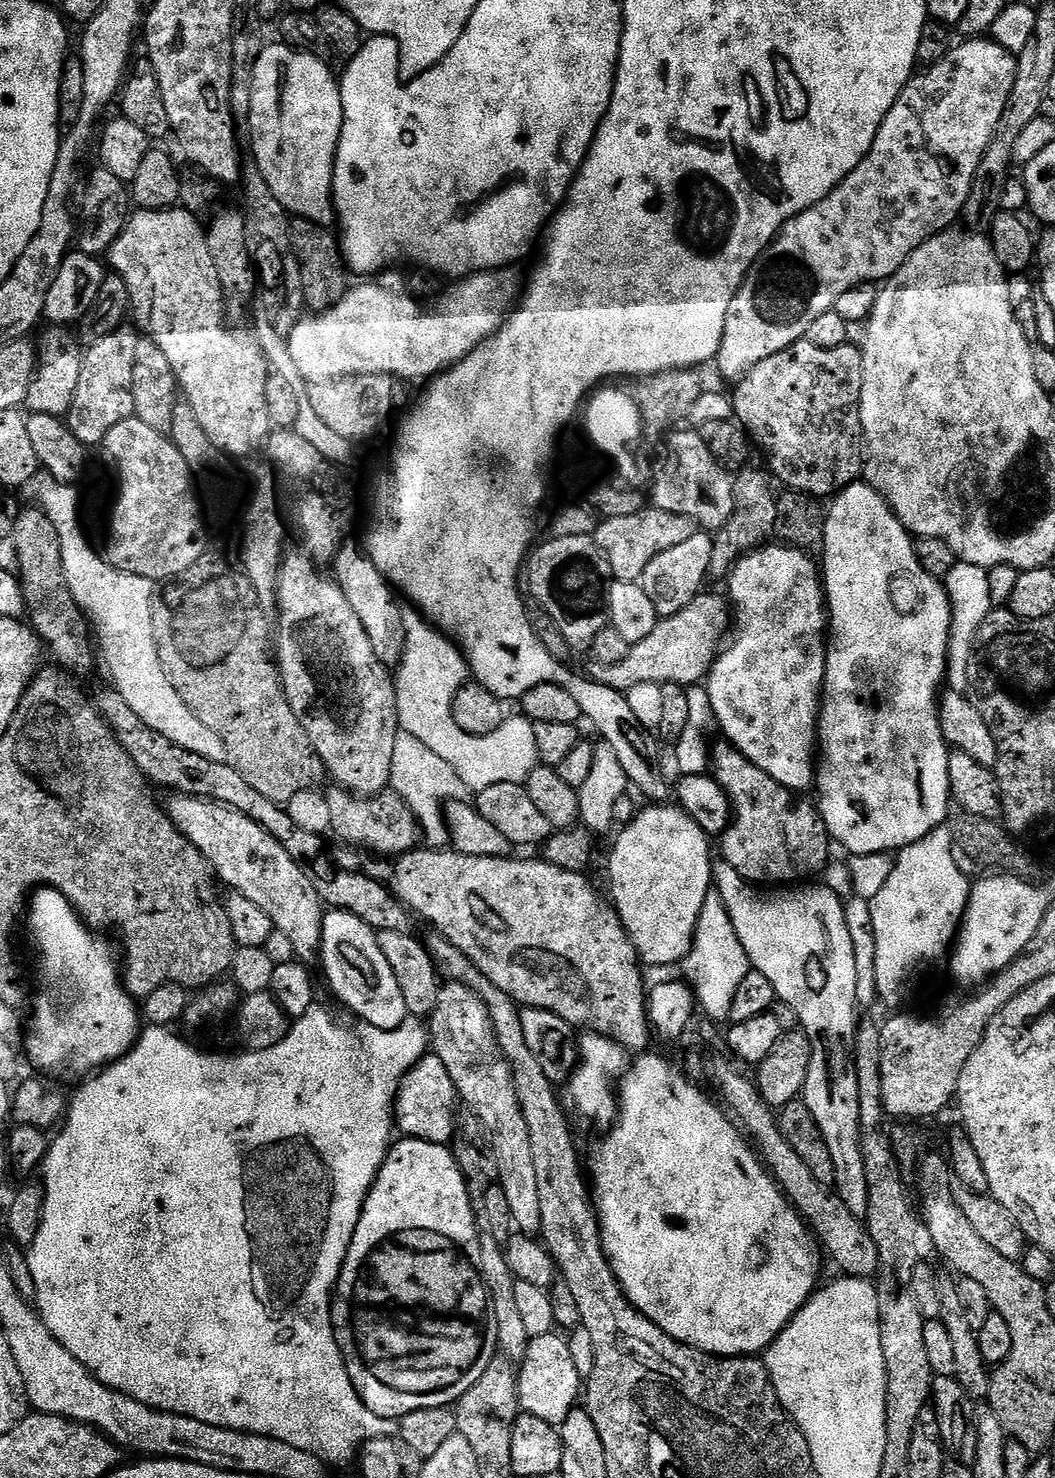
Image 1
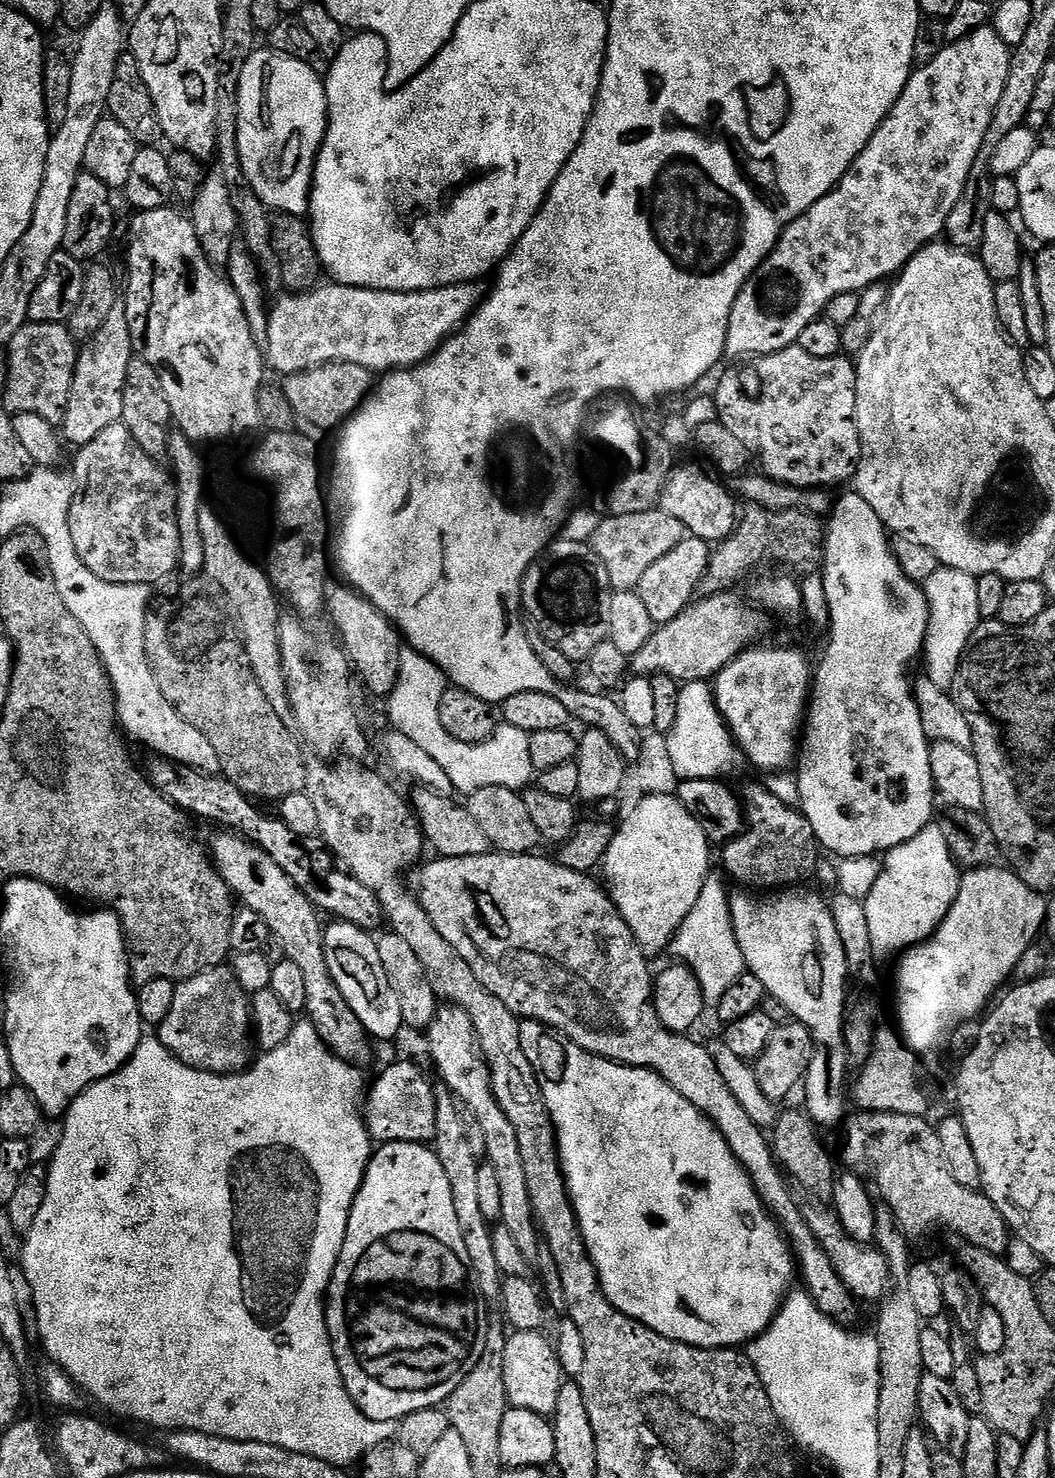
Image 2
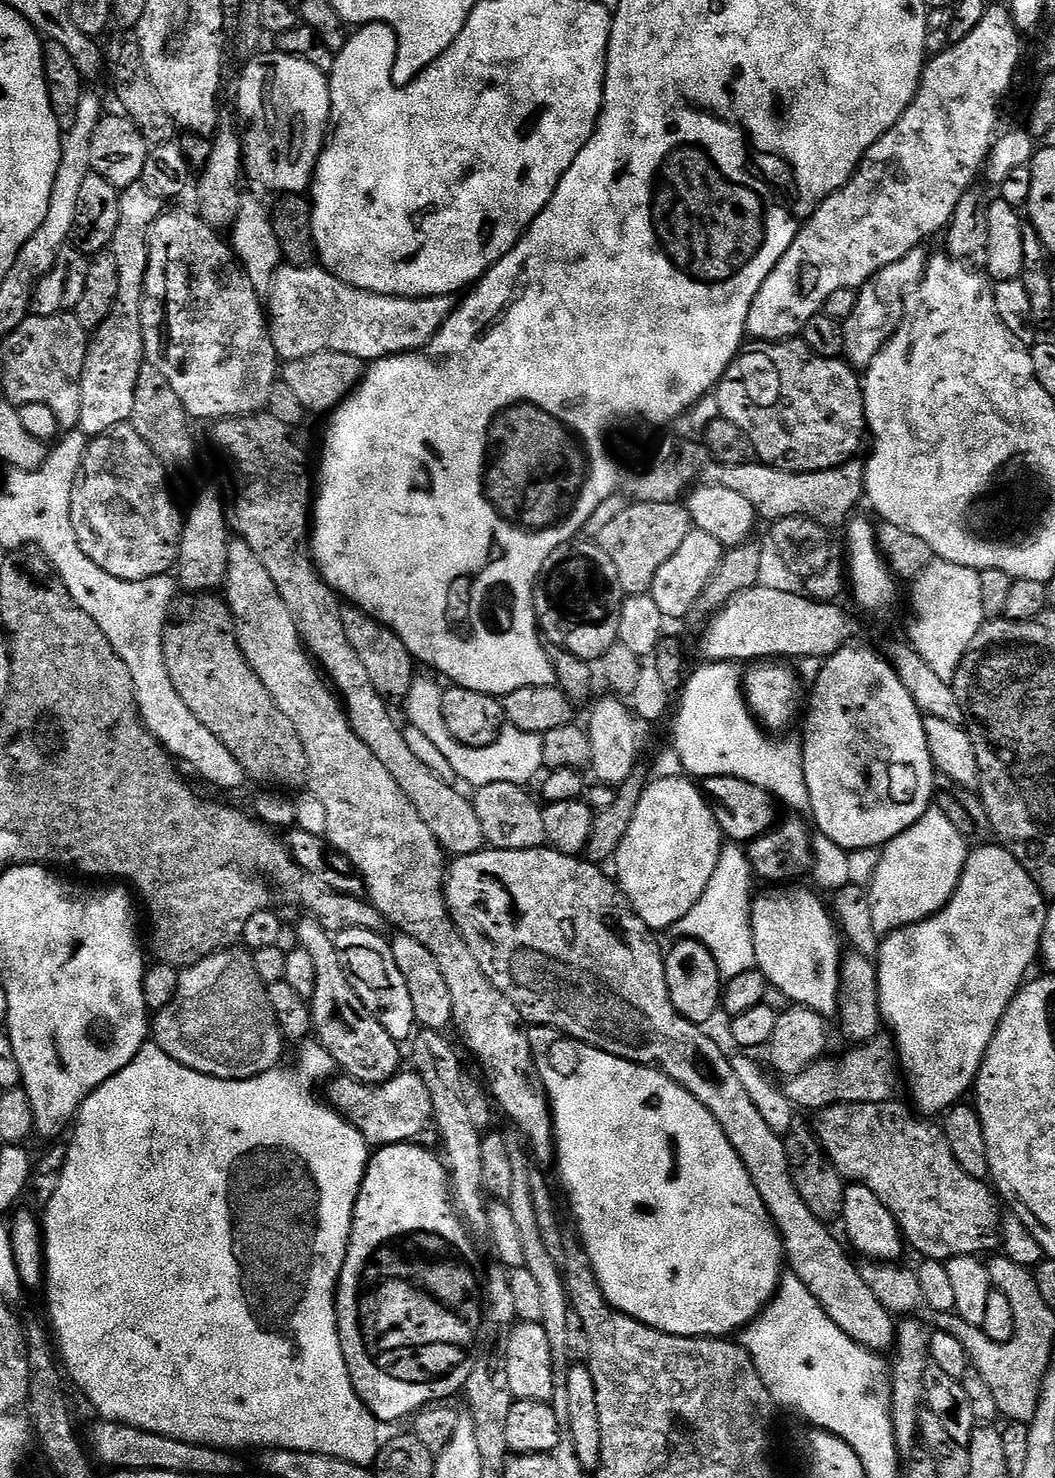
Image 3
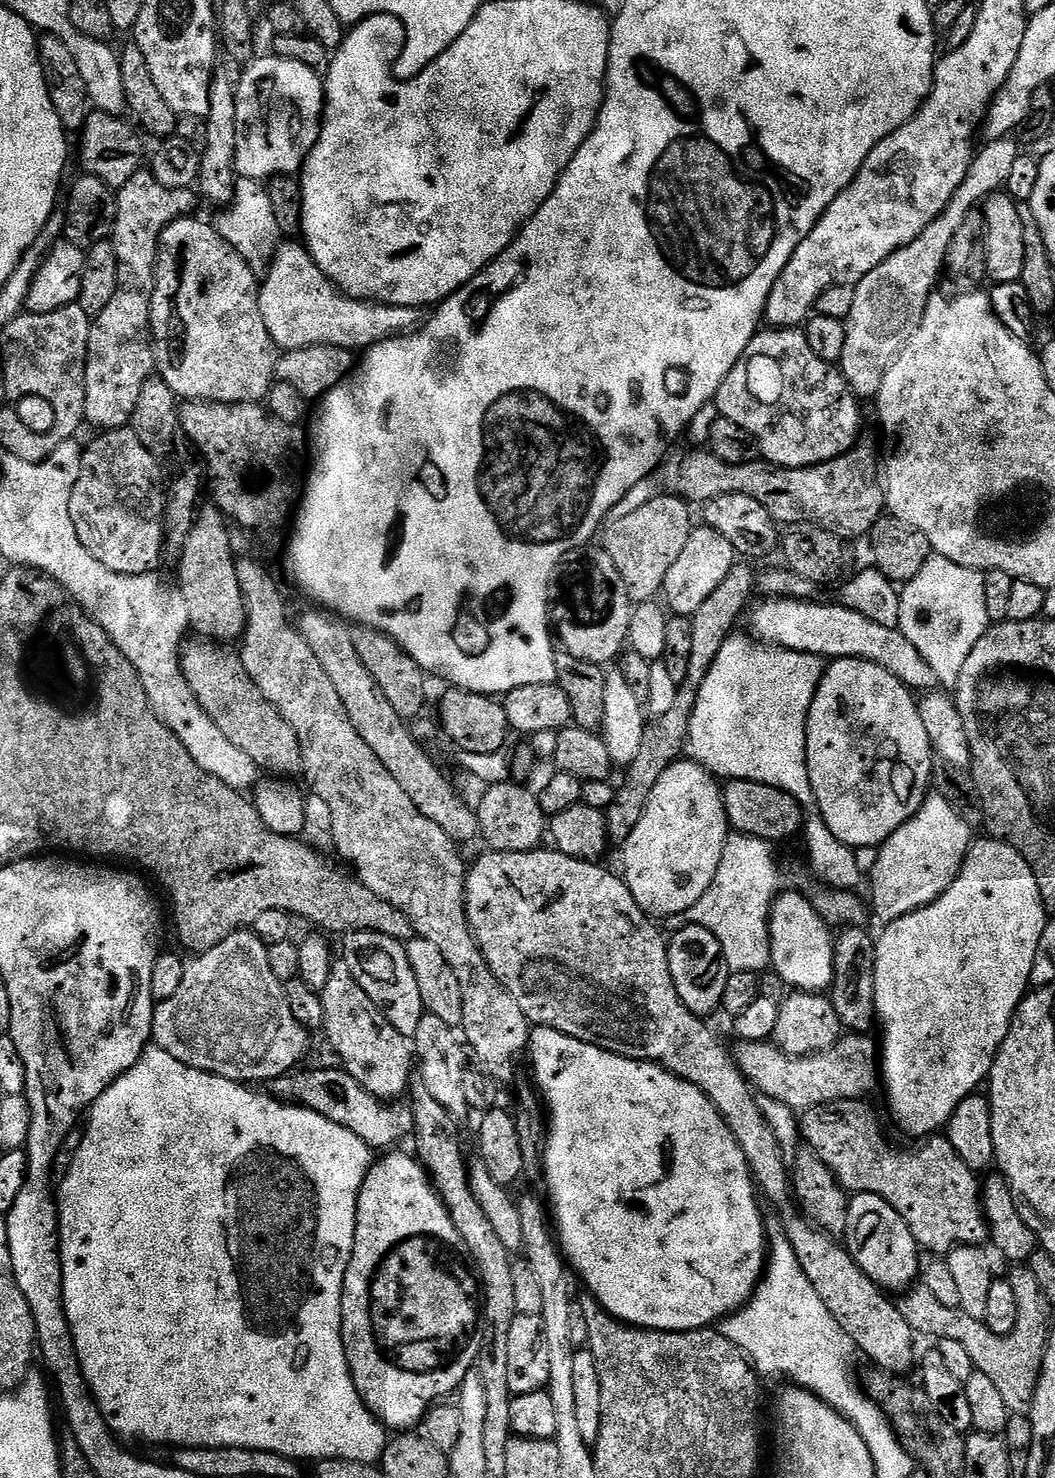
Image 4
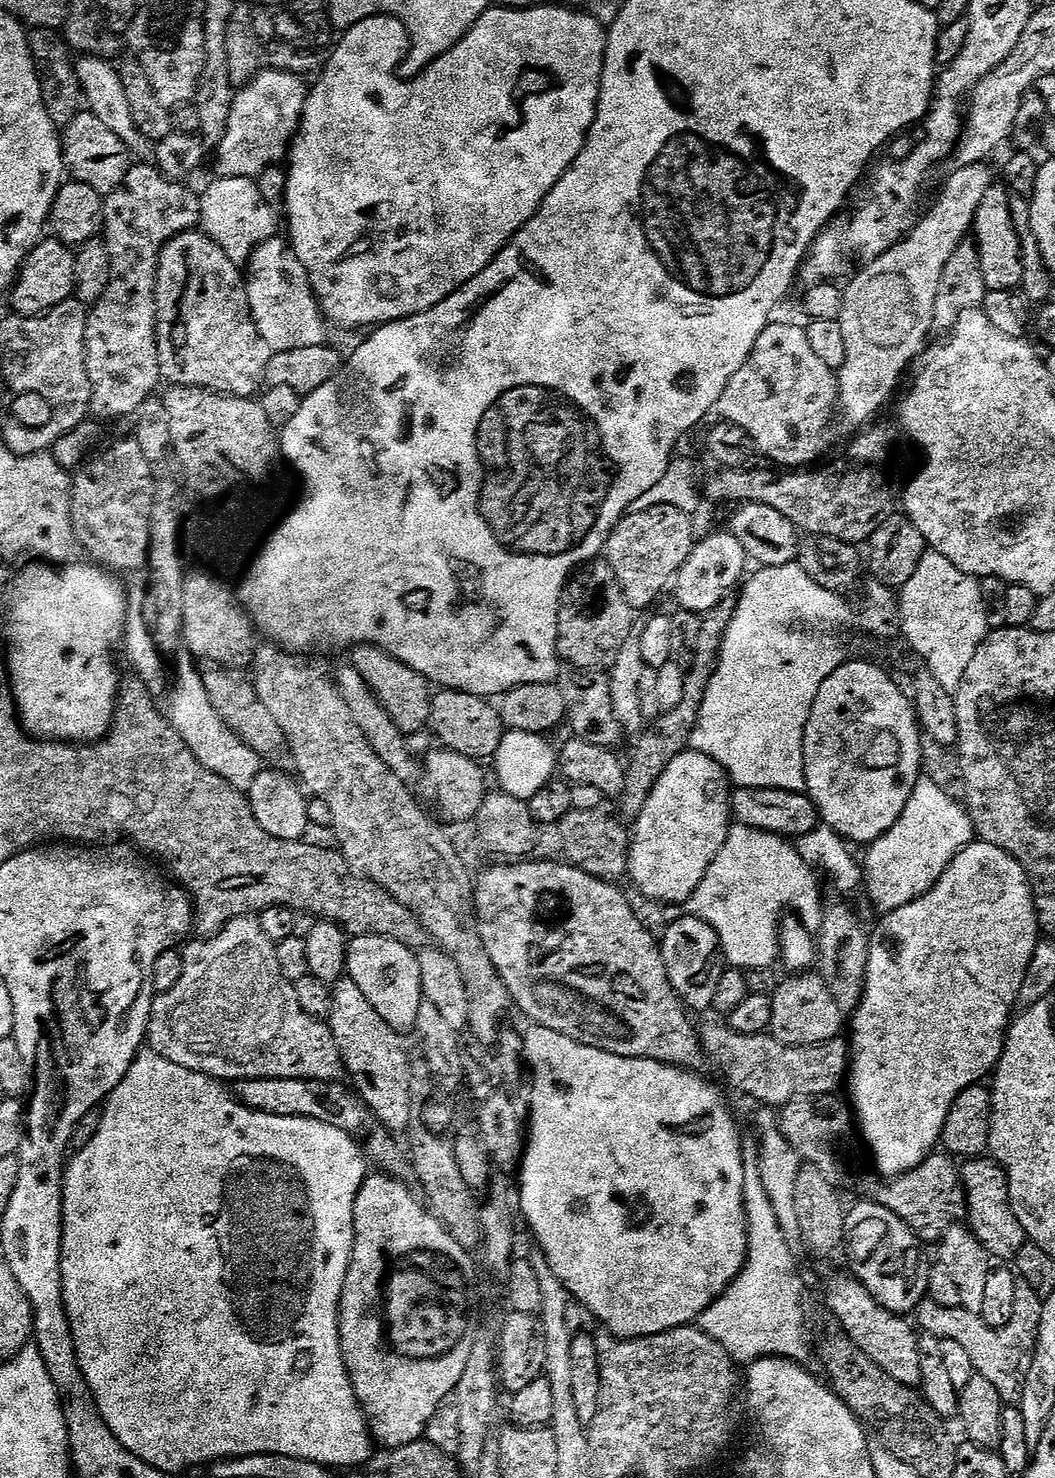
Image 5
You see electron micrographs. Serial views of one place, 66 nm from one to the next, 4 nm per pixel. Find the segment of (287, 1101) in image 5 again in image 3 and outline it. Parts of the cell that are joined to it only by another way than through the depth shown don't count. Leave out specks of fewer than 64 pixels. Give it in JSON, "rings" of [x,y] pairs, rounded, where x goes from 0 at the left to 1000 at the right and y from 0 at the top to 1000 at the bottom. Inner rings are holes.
{"rings":[[[380,724],[364,733],[343,733],[329,727],[322,727],[310,736],[310,746],[331,758],[353,775],[397,772],[406,760],[408,763],[410,760],[408,739],[393,724]]]}

